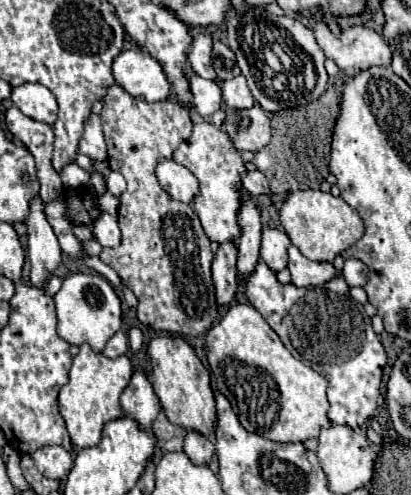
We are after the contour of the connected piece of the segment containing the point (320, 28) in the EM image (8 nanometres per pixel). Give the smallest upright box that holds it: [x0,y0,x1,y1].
[311,20,391,78]

